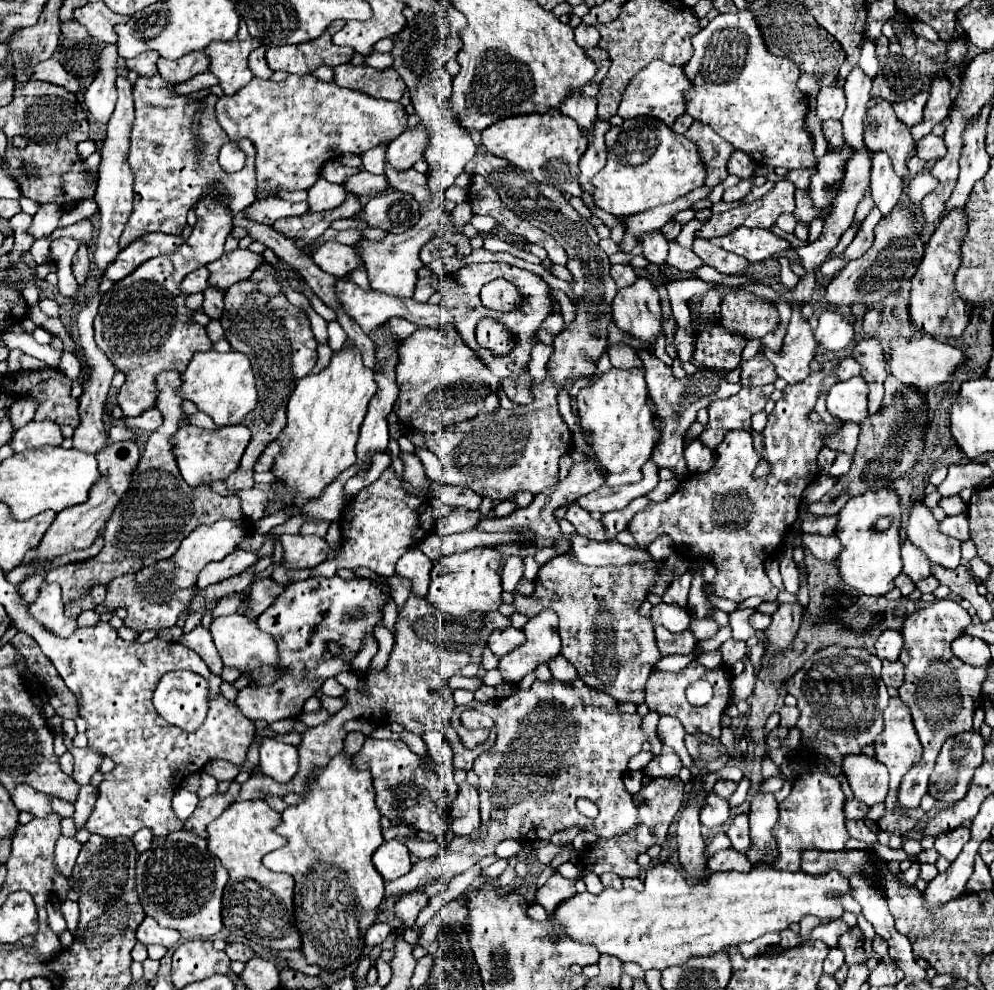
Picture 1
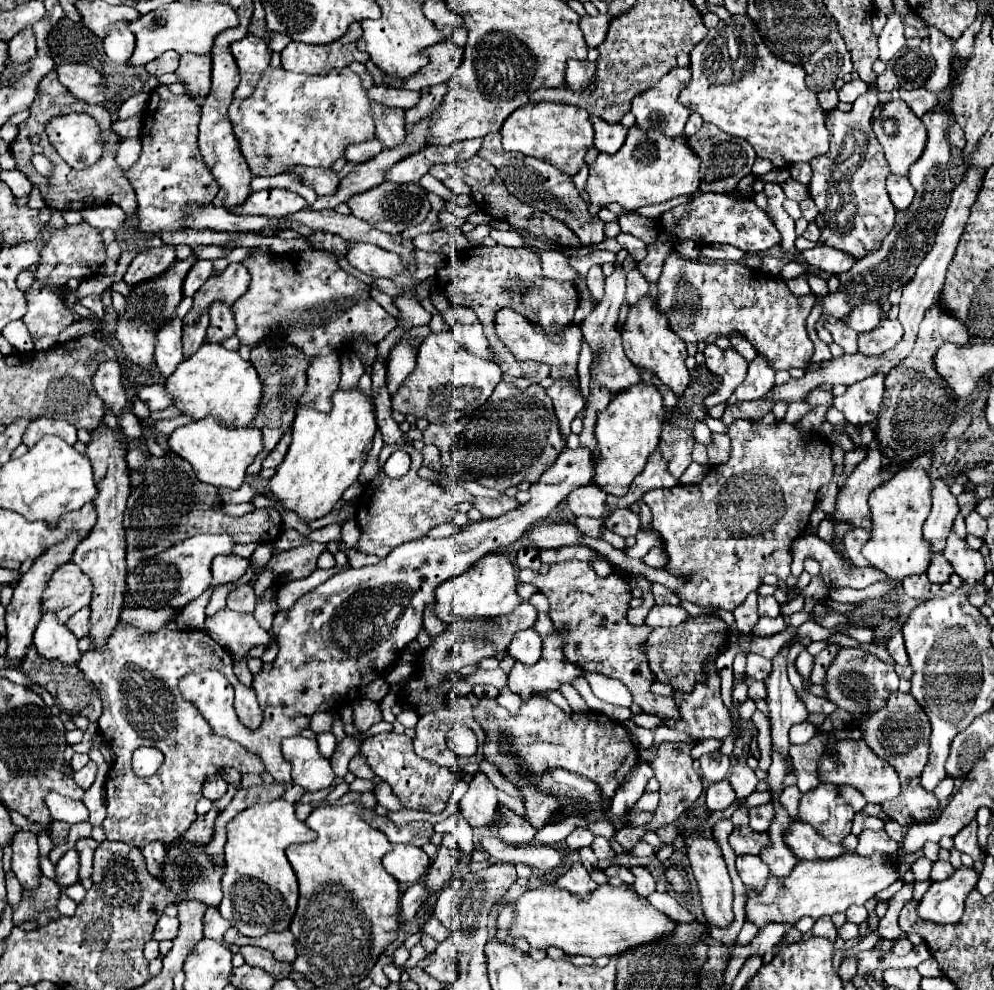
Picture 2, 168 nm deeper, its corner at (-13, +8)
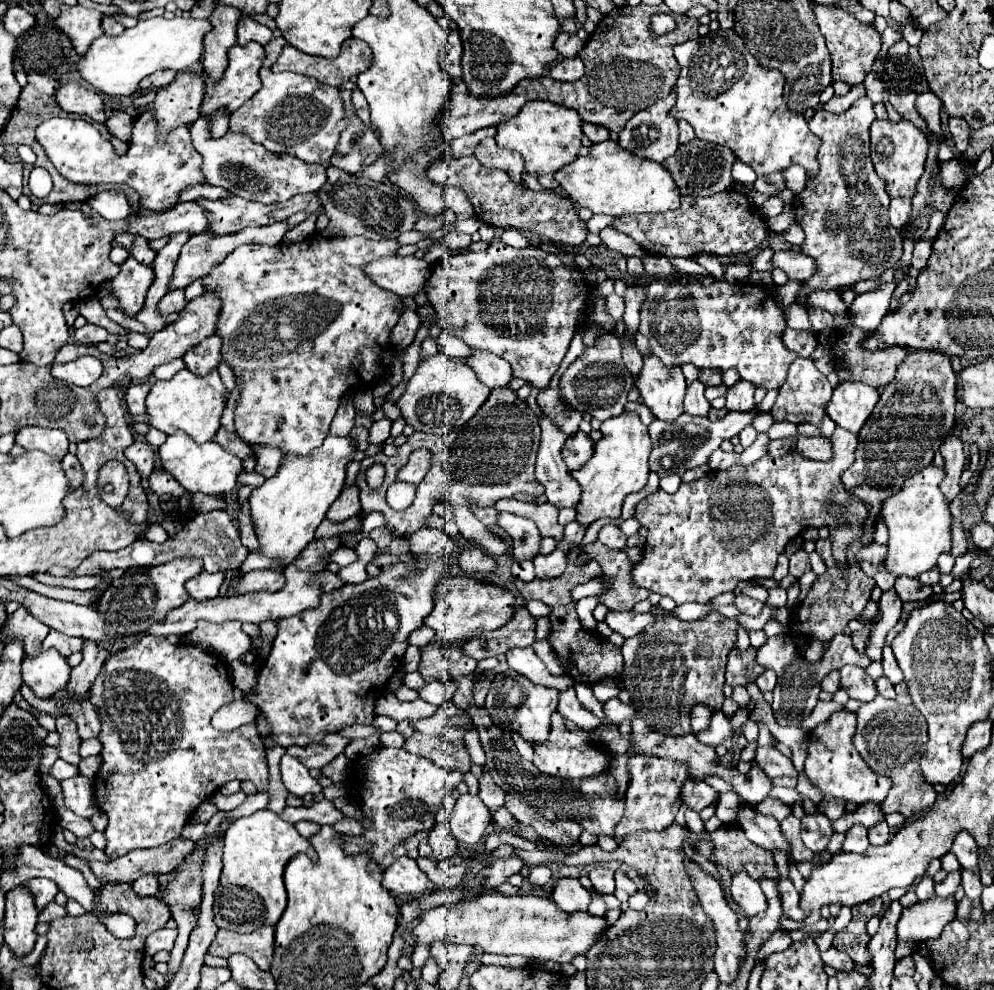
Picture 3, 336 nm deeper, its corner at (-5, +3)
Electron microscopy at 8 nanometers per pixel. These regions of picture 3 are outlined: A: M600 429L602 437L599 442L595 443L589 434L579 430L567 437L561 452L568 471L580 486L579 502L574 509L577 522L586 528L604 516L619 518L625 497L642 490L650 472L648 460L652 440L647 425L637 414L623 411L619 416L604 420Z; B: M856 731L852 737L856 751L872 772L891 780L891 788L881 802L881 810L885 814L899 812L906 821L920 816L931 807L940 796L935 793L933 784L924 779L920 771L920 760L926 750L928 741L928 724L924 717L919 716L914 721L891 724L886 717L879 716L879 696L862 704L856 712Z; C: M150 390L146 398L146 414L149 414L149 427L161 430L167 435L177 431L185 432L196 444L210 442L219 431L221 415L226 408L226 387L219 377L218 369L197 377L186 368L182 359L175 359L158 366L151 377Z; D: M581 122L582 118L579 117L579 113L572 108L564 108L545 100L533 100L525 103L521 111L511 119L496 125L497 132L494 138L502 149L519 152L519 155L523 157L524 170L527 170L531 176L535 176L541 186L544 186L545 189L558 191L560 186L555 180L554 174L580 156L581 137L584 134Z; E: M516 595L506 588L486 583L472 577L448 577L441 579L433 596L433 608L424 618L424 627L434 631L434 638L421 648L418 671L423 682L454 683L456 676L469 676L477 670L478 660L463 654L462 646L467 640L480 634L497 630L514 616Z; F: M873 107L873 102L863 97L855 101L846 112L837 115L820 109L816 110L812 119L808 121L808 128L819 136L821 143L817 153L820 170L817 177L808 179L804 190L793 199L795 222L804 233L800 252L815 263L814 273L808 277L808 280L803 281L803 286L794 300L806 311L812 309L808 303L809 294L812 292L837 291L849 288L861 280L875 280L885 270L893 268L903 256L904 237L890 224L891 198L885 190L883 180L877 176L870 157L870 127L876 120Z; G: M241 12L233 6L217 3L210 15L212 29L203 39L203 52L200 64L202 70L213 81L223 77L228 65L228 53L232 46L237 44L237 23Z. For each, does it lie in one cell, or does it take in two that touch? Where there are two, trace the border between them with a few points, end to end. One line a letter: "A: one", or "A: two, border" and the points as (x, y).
A: two, border (596, 443), (592, 455), (580, 467), (570, 471)
B: one
C: two, border (185, 366), (168, 379), (153, 380)
D: one
E: one
F: one
G: one

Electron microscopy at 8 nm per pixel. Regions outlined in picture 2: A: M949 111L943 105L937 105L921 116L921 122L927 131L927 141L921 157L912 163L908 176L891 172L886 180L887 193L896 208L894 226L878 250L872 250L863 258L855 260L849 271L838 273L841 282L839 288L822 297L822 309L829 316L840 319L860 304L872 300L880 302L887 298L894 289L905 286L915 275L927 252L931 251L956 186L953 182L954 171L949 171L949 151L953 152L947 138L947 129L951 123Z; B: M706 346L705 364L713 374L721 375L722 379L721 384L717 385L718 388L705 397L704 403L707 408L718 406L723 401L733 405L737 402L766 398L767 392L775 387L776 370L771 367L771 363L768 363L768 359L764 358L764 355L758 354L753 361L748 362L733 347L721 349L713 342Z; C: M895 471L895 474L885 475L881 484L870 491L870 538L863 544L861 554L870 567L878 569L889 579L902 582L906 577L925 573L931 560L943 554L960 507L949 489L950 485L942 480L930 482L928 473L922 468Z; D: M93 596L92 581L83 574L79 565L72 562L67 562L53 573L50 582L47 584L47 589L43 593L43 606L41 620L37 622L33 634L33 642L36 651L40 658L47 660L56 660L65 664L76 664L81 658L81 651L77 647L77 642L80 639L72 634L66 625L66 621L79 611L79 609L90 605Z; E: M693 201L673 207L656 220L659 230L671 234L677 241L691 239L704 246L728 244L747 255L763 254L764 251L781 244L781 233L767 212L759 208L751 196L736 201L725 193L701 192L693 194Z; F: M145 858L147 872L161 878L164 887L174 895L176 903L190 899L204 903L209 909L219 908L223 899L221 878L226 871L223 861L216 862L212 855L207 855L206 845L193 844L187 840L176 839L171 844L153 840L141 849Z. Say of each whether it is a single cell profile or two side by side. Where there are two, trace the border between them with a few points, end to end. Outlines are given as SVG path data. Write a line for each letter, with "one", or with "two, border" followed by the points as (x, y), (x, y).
A: two, border (908, 176), (907, 178), (914, 191), (913, 198), (907, 208), (896, 210)
B: two, border (748, 362), (746, 376), (732, 391), (727, 400)
C: two, border (933, 483), (931, 485), (930, 508), (921, 528), (922, 536), (928, 543), (930, 560)
D: two, border (44, 612), (53, 609), (55, 615), (65, 623)
E: one
F: two, border (167, 845), (165, 847), (165, 857), (161, 863), (160, 877)

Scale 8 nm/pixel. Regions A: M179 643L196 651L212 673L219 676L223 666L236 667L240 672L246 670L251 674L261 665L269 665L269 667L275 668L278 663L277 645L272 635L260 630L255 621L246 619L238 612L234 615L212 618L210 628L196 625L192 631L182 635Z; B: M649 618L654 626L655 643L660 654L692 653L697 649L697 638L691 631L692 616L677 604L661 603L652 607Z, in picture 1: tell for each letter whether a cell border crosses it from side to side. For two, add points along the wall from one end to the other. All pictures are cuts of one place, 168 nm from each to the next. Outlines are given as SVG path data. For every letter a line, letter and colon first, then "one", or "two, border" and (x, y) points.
A: two, border (210, 628), (209, 631), (213, 645), (223, 665)
B: two, border (654, 626), (660, 625), (672, 632), (689, 628)

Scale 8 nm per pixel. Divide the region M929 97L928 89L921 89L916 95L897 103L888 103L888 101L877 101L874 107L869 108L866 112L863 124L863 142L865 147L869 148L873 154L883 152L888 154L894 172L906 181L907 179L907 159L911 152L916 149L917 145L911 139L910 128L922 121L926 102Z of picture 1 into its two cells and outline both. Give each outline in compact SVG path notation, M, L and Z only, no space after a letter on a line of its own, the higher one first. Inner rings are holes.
M921 89L916 95L906 99L906 101L900 101L893 103L893 109L896 117L905 123L907 127L912 127L915 124L922 121L926 102L929 97L928 89Z
M881 100L868 109L863 124L863 142L873 154L888 154L894 172L906 181L907 159L917 145L911 139L910 128L896 117L893 104Z

